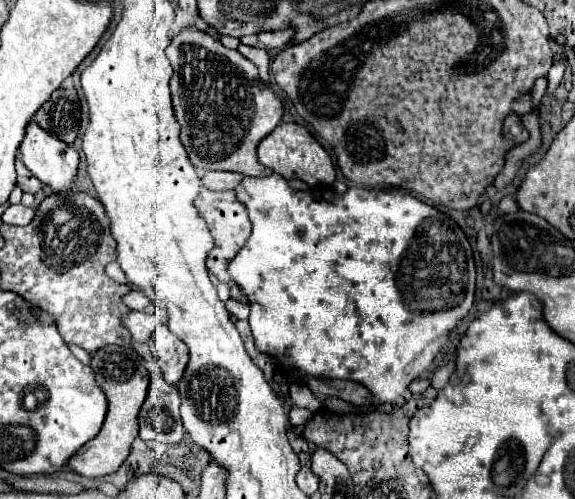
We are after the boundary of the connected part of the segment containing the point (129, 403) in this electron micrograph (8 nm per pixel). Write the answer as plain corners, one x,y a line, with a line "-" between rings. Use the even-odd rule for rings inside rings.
107,345
107,347
99,349
97,353
93,353
91,359
93,359
91,367
97,373
97,383
109,401
109,409
107,409
107,417
105,417
105,423
103,423
103,429
99,431
99,435
93,437
89,443
85,443
77,451
77,455
69,461
69,467
75,473
85,475
85,477
103,477
121,467
121,463
129,455
133,439
139,433
137,415
147,397
149,373
145,369
143,357
131,347

